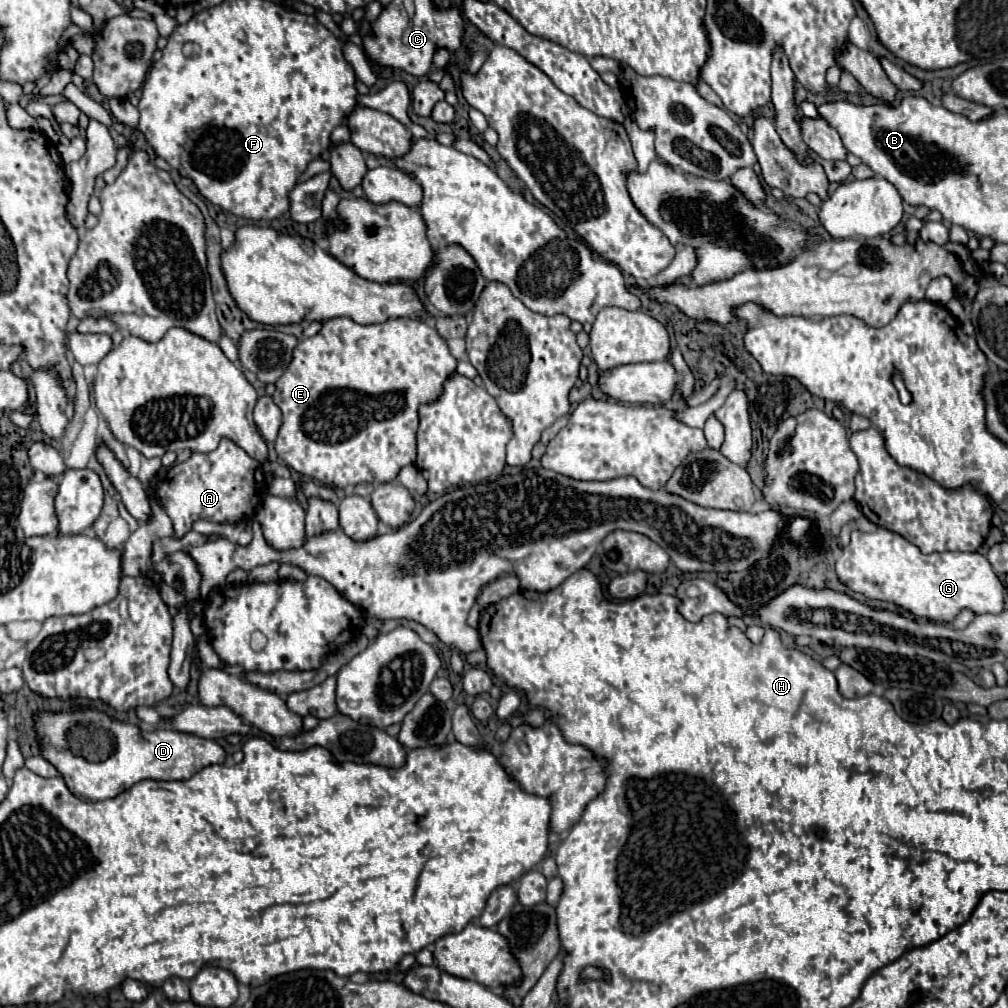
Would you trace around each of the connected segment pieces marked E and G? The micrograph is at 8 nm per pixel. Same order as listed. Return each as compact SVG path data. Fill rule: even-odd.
M336 317L336 319L328 319L322 323L322 331L314 337L306 337L298 343L298 347L294 349L294 359L288 365L286 373L276 381L276 393L274 393L274 403L278 405L278 409L282 411L282 427L276 439L276 453L278 457L292 469L296 469L298 473L320 481L322 485L330 485L330 487L340 487L340 489L348 489L354 487L358 483L384 483L384 481L392 481L398 471L404 465L414 465L414 457L416 457L416 441L414 441L414 433L418 429L418 405L432 401L434 397L438 397L444 389L444 381L448 375L454 373L456 369L456 359L450 355L450 349L446 345L446 341L436 333L434 327L428 327L424 321L416 321L416 319L408 319L408 317L400 317L400 319L388 319L384 323L376 323L376 325L358 325L348 317Z
M882 527L874 533L852 531L850 545L836 559L836 577L854 593L876 601L890 601L934 623L952 623L962 609L970 609L976 615L1000 613L1004 609L1004 585L984 555L978 551L924 555L902 535Z

